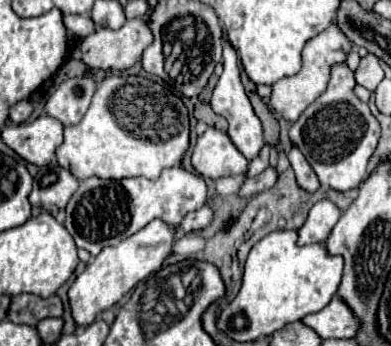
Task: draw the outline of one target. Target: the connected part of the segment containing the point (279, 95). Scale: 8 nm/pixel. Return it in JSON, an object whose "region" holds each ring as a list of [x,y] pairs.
{"region":[[[330,23],[330,27],[326,31],[312,37],[306,43],[304,51],[302,51],[302,69],[300,69],[300,73],[296,73],[292,77],[286,77],[286,79],[280,79],[272,85],[272,95],[270,95],[272,111],[278,113],[286,121],[296,121],[302,115],[302,111],[326,91],[328,79],[330,79],[330,65],[332,63],[344,63],[346,53],[350,49],[352,49],[352,43],[340,33],[336,23]]]}

